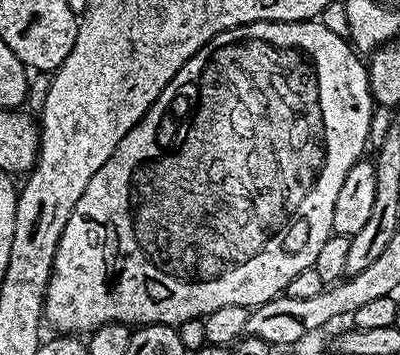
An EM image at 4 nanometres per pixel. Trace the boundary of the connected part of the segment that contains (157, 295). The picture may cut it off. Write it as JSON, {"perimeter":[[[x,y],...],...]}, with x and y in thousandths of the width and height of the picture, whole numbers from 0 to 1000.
{"perimeter":[[[798,54],[775,59],[645,59],[630,70],[605,70],[523,110],[513,121],[513,132],[503,132],[503,144],[493,144],[493,155],[483,155],[460,177],[453,200],[443,200],[435,223],[408,248],[403,268],[380,290],[378,307],[358,327],[355,341],[343,344],[328,361],[323,380],[313,380],[313,392],[303,392],[303,403],[283,425],[283,437],[263,459],[263,470],[253,470],[253,482],[243,482],[243,493],[233,493],[233,504],[223,504],[223,527],[213,527],[203,561],[193,561],[188,600],[173,606],[173,628],[163,628],[163,651],[148,676],[143,718],[133,730],[133,763],[123,786],[118,839],[108,856],[113,904],[120,918],[130,915],[138,932],[158,944],[218,944],[240,927],[250,927],[253,918],[278,915],[288,904],[305,915],[338,921],[363,915],[433,915],[445,921],[460,915],[465,904],[495,904],[523,890],[533,876],[543,876],[543,865],[660,859],[665,848],[683,845],[715,817],[723,786],[733,786],[733,775],[753,775],[753,763],[785,749],[793,707],[803,707],[803,696],[813,696],[813,685],[833,665],[828,631],[833,628],[833,583],[843,572],[843,538],[853,538],[853,515],[863,515],[863,493],[873,493],[873,470],[890,465],[915,434],[908,428],[915,425],[918,394],[928,386],[928,327],[935,324],[938,307],[943,310],[943,287],[928,270],[928,237],[923,234],[910,163],[908,172],[898,163],[905,158],[890,146],[875,113],[855,90],[850,90],[853,96],[835,93],[823,73],[805,70],[803,62],[805,56]]]}

